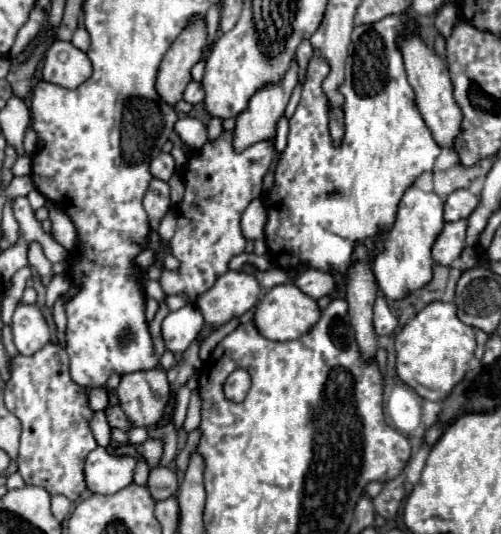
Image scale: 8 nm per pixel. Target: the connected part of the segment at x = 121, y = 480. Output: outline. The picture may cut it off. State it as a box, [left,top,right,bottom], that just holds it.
[84,447,136,495]

